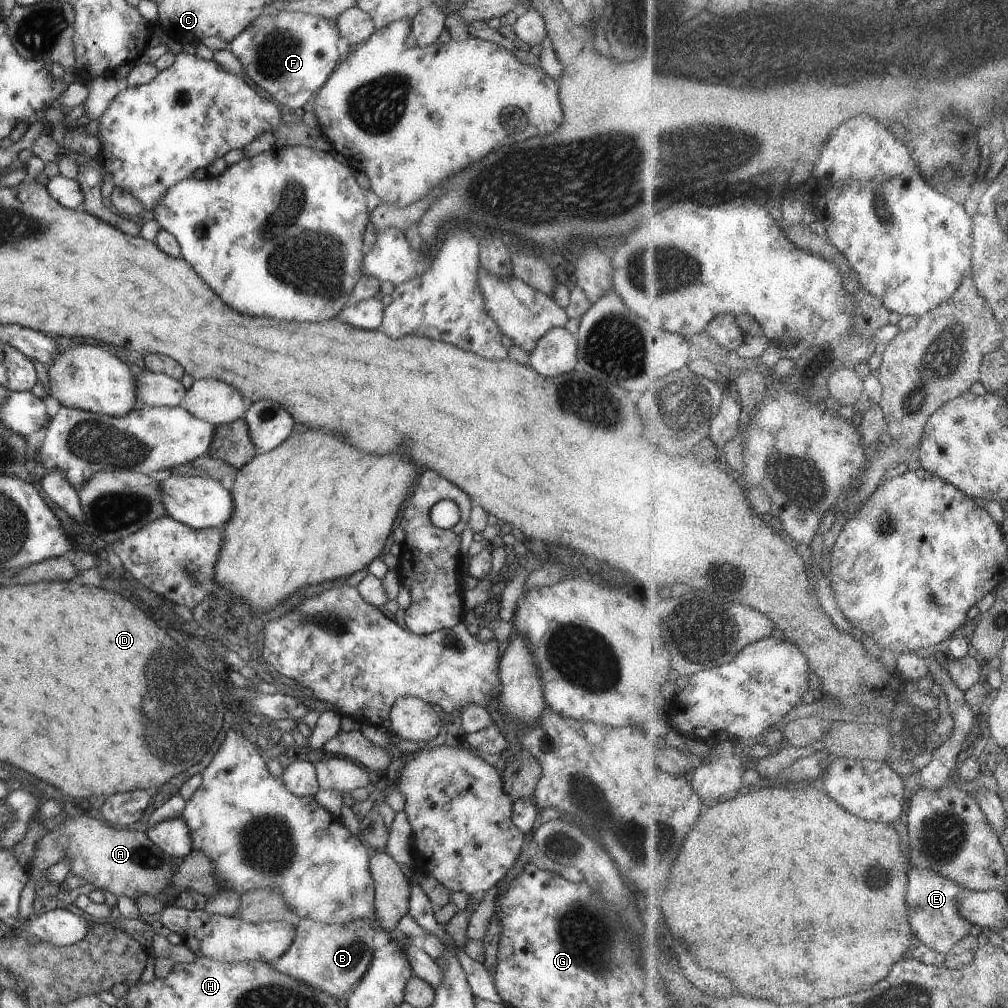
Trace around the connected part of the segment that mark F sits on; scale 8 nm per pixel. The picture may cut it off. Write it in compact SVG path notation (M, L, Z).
M279 11L272 15L259 15L254 18L233 40L229 43L228 50L239 60L245 76L259 86L263 92L267 92L277 104L287 106L289 109L301 108L307 102L309 96L327 80L327 77L339 60L337 40L340 34L335 28L335 20L323 19L310 14L297 11Z

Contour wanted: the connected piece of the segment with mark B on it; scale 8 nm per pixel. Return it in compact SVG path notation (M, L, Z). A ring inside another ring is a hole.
M308 918L295 922L296 933L289 948L270 967L293 977L302 984L326 992L335 1000L349 985L359 981L371 962L375 930L366 920L355 919L343 924L323 924Z

